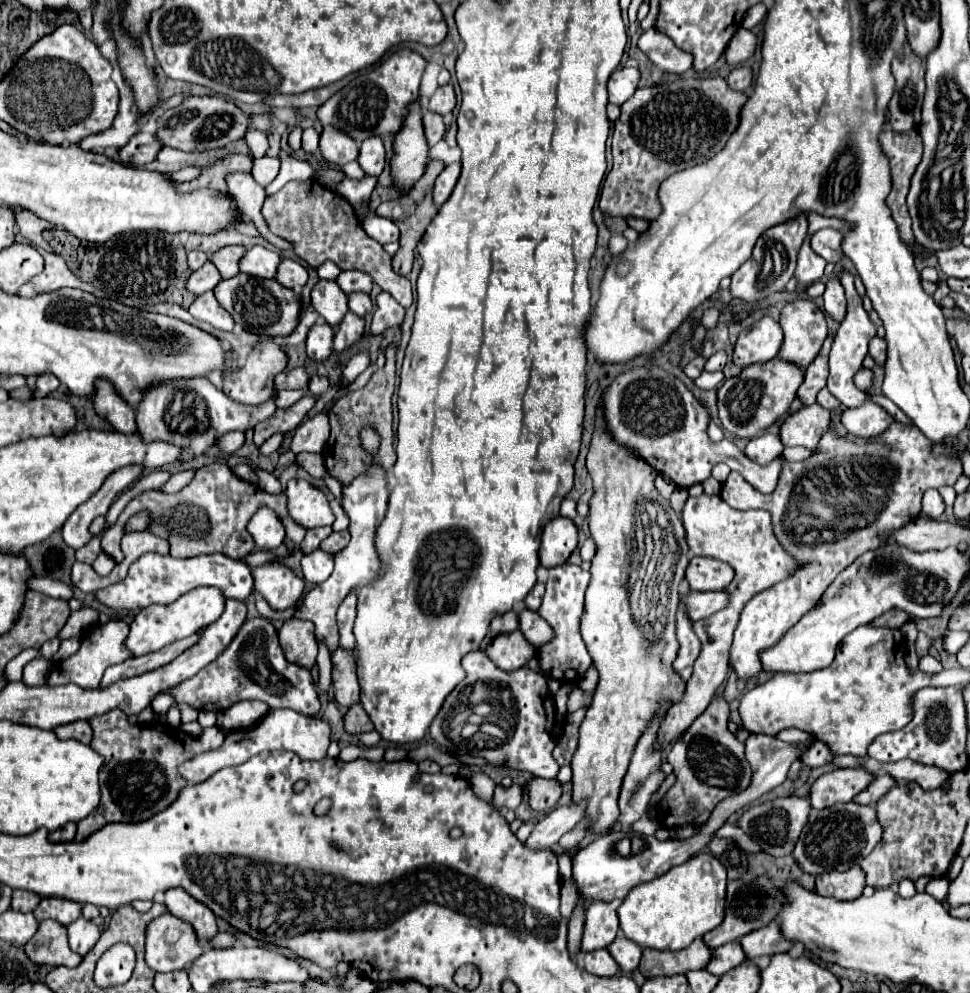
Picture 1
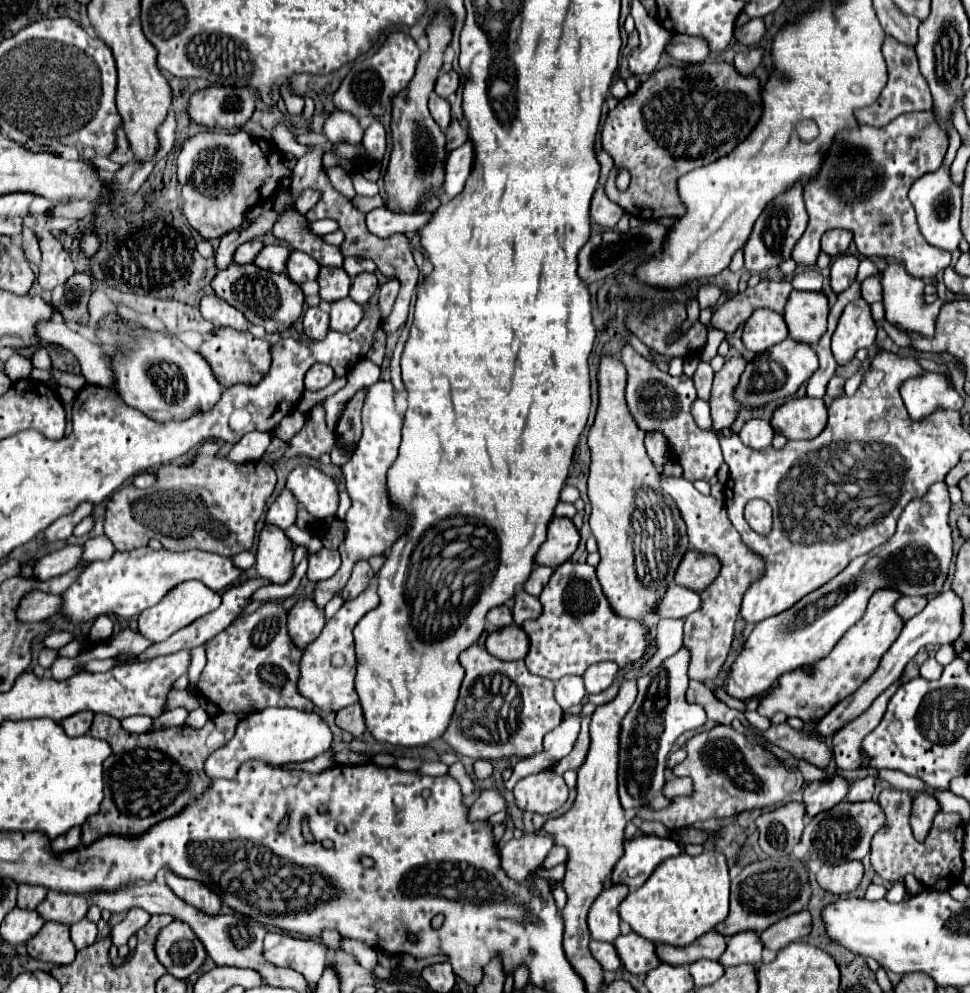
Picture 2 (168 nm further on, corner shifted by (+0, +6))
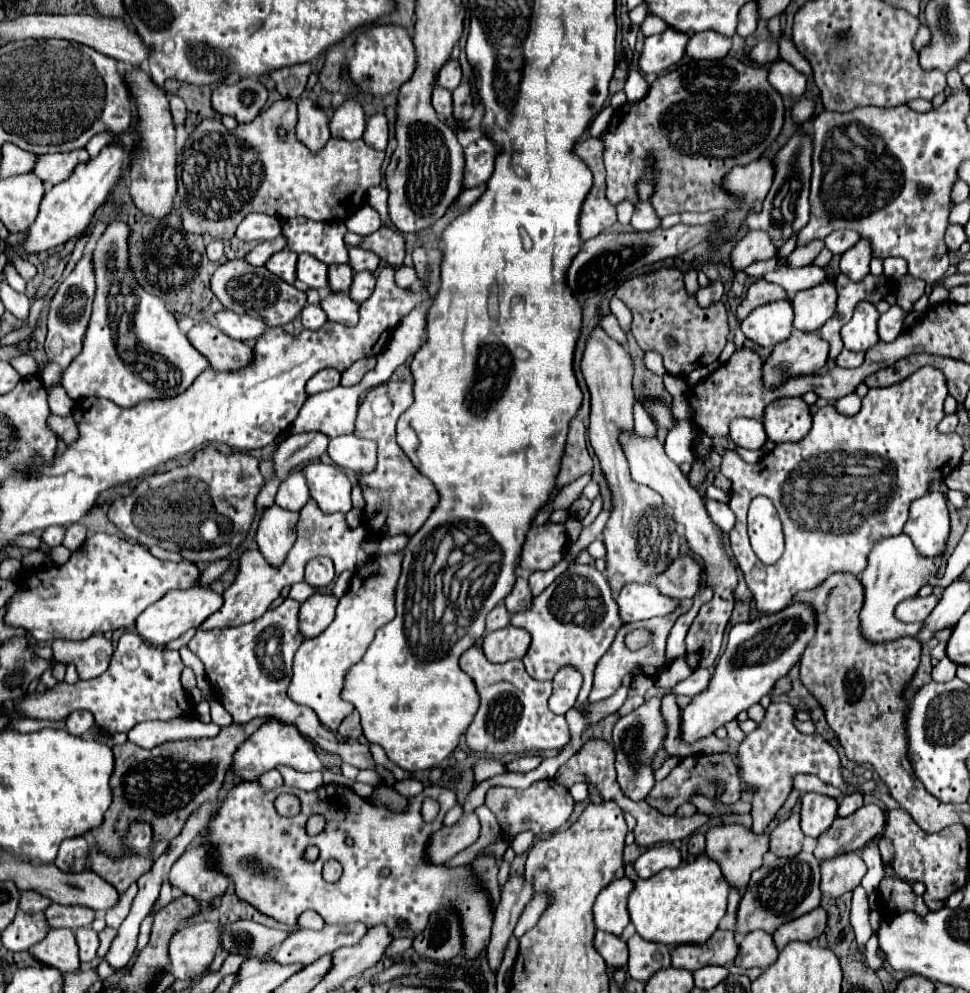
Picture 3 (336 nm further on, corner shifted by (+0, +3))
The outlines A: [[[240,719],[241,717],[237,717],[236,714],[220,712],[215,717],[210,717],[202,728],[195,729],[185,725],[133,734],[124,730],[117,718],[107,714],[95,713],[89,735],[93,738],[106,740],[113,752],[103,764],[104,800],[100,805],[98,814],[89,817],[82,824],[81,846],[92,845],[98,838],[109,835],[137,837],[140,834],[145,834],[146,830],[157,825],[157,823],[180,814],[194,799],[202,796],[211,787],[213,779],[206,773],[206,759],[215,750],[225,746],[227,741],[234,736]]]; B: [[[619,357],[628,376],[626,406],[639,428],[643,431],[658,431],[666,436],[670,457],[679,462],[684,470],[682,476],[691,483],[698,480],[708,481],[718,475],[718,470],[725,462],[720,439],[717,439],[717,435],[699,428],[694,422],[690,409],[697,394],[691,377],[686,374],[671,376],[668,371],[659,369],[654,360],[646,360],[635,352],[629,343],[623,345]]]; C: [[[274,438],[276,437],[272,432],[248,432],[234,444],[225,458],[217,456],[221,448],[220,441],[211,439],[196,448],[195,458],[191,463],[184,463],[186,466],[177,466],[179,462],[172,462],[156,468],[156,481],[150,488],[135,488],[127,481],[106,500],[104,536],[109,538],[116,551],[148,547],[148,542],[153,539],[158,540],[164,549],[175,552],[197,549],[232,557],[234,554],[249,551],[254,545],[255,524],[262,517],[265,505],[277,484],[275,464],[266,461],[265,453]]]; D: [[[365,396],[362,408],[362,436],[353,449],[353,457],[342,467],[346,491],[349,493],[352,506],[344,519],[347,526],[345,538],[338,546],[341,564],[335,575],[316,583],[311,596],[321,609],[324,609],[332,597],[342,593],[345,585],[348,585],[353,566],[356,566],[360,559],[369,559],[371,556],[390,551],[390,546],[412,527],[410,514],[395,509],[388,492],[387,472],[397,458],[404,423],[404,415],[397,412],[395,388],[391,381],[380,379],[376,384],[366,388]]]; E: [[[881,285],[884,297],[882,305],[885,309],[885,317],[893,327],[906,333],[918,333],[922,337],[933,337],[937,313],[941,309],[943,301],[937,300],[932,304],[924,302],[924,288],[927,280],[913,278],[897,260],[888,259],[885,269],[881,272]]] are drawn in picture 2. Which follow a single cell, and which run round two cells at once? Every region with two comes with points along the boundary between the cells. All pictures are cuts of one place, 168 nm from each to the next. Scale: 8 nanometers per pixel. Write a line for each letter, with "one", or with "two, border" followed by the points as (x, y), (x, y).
A: one
B: one
C: two, border (225, 457), (239, 463), (265, 458)
D: one
E: one

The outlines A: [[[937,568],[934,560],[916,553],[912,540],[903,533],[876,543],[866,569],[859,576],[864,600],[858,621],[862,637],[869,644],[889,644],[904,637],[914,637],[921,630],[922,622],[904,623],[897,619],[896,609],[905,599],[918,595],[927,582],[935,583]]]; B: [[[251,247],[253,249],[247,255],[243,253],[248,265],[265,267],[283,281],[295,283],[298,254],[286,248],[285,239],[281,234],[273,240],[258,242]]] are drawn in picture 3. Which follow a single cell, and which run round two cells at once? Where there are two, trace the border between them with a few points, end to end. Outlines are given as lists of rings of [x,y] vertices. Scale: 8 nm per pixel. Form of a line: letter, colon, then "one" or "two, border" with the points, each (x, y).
A: one
B: two, border (286, 248), (277, 250), (264, 263), (264, 266)

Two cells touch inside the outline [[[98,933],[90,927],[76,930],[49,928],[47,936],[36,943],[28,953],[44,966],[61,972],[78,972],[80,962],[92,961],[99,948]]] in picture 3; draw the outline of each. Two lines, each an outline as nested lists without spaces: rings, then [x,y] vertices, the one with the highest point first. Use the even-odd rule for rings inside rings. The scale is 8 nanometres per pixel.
[[[81,927],[74,930],[80,962],[90,962],[97,956],[100,941],[97,934],[98,933],[90,927]]]
[[[49,928],[47,936],[36,943],[28,953],[44,966],[61,972],[78,972],[80,957],[74,930],[68,928]]]

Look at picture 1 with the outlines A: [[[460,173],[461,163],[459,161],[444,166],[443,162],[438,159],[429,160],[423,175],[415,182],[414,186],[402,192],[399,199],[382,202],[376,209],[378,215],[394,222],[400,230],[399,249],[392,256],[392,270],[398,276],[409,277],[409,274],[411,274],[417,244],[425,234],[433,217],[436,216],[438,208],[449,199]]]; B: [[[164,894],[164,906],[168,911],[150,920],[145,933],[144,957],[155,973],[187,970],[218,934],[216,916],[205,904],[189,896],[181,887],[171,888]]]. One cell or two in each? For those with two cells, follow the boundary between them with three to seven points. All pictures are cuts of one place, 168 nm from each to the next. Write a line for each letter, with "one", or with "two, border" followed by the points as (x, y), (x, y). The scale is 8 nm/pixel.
A: two, border (444, 166), (436, 176), (431, 189), (432, 203), (437, 208)
B: two, border (167, 911), (186, 921), (195, 932), (196, 938), (204, 946)

